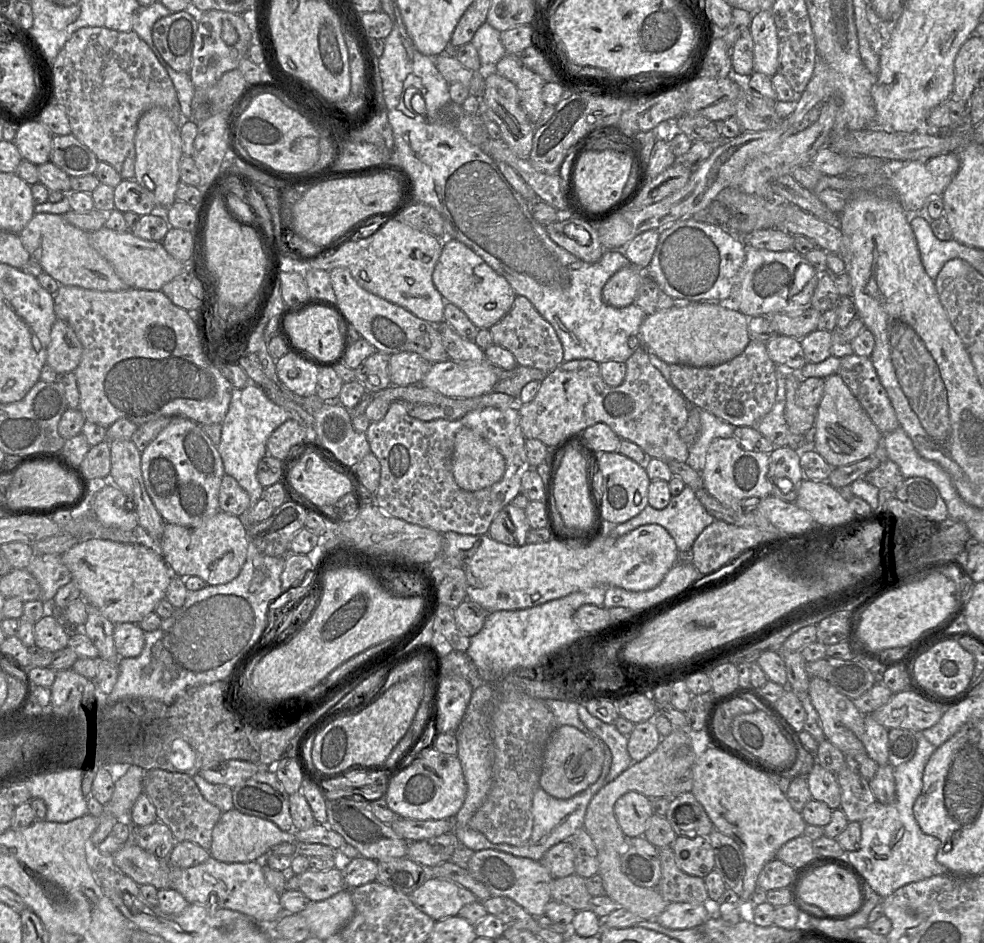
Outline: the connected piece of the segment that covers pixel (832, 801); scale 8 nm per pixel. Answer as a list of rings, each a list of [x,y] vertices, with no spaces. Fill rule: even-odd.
[[[815,763],[806,781],[812,799],[824,802],[831,810],[840,809],[841,789],[834,773]]]

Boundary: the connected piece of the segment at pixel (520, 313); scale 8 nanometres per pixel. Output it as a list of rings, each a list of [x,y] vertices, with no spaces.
[[[516,295],[510,311],[489,328],[493,343],[509,350],[521,366],[540,369],[550,373],[564,362],[563,347],[552,325],[524,296]]]

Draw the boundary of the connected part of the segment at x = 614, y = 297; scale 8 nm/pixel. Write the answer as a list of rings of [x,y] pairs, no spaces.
[[[633,265],[620,269],[604,285],[603,301],[617,308],[632,304],[646,277],[648,276],[644,271]]]

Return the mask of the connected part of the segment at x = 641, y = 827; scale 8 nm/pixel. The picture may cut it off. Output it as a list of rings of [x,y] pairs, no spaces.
[[[629,791],[616,801],[614,813],[627,839],[643,836],[654,814],[652,800],[638,792]]]

